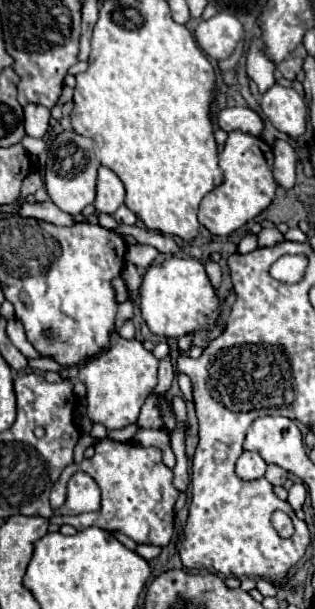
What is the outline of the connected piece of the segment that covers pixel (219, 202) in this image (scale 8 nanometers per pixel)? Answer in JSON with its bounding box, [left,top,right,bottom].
[198,131,278,235]

